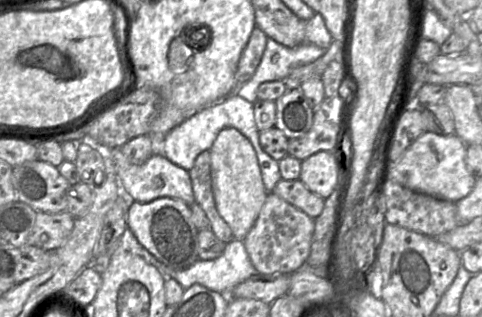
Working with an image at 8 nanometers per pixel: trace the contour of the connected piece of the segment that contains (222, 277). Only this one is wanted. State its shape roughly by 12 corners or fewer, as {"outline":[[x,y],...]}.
{"outline":[[130,229],[121,247],[142,257],[185,290],[200,284],[230,295],[257,271],[243,240],[226,244],[213,260],[174,270],[144,248]]}

